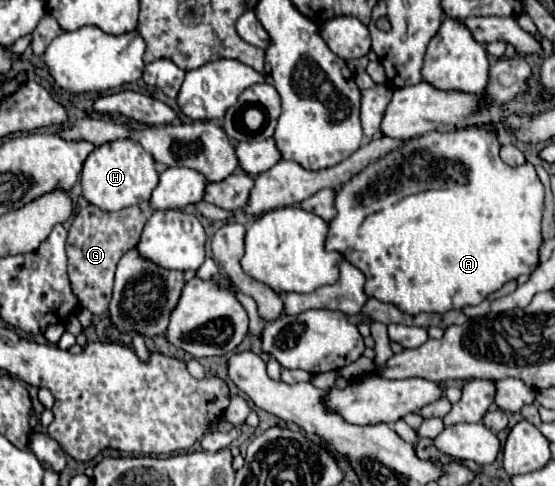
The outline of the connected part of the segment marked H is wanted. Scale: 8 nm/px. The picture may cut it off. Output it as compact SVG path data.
M116 139L112 143L96 147L86 157L82 165L80 183L82 183L82 197L88 203L104 211L120 211L140 201L148 201L150 193L158 185L158 173L152 155L146 153L140 143L130 139Z

